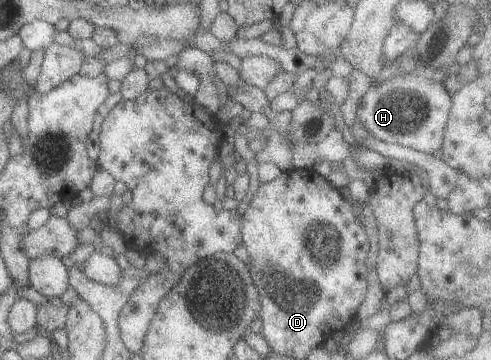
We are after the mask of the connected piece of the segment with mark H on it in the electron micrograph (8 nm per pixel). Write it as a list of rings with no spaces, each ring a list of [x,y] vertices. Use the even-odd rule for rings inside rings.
[[[415,71],[396,74],[384,82],[371,84],[358,100],[354,119],[369,136],[378,141],[396,144],[424,154],[434,154],[442,142],[442,128],[450,108],[450,96],[442,83],[432,82],[429,74]]]

